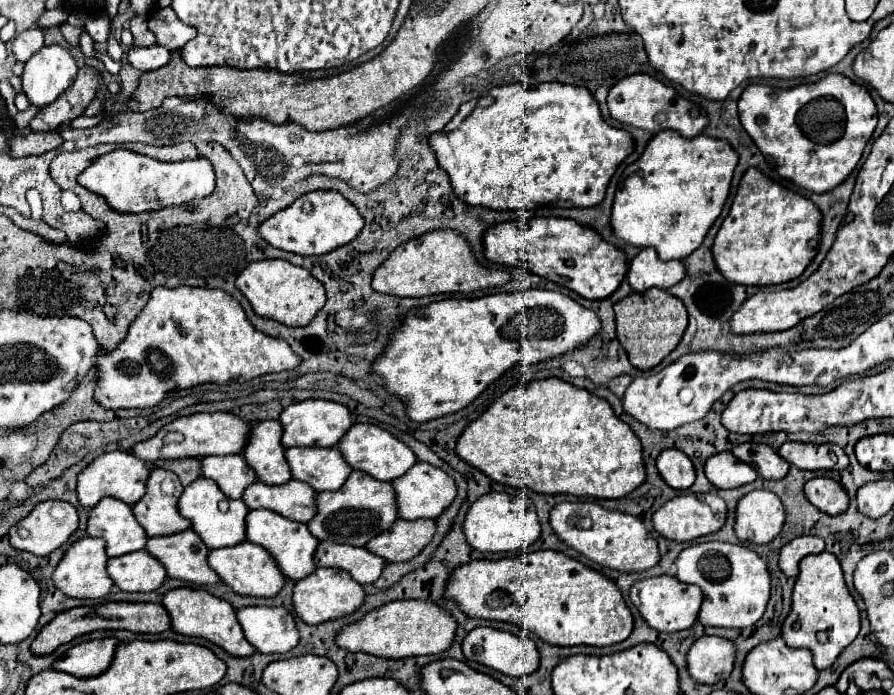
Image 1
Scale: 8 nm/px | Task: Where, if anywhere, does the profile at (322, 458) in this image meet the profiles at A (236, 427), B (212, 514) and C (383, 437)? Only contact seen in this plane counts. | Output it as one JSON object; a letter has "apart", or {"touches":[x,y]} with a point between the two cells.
{"A":"apart","B":"apart","C":{"touches":[343,458]}}

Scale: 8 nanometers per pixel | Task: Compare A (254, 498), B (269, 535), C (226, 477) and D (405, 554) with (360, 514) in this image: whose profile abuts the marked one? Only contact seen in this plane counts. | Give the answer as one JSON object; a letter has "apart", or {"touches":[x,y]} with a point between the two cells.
{"A":{"touches":[315,508]},"B":{"touches":[312,534]},"C":"apart","D":{"touches":[382,532]}}

